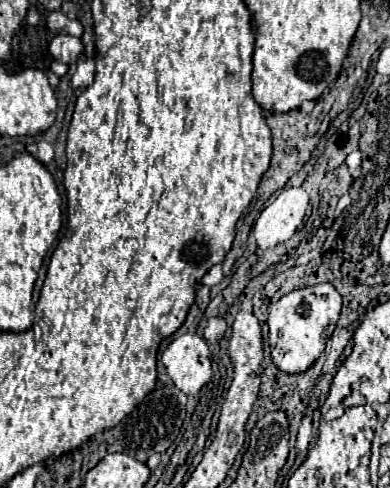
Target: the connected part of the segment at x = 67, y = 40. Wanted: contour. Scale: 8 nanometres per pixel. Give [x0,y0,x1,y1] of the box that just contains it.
[50,35,82,63]

